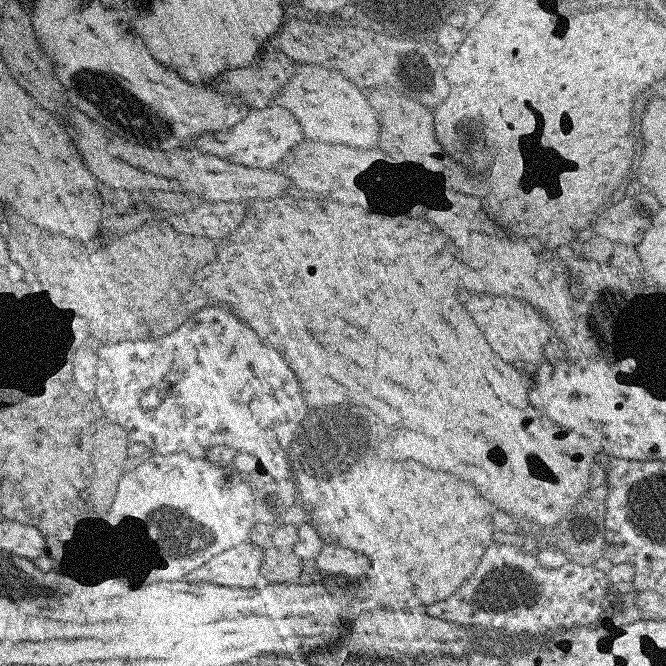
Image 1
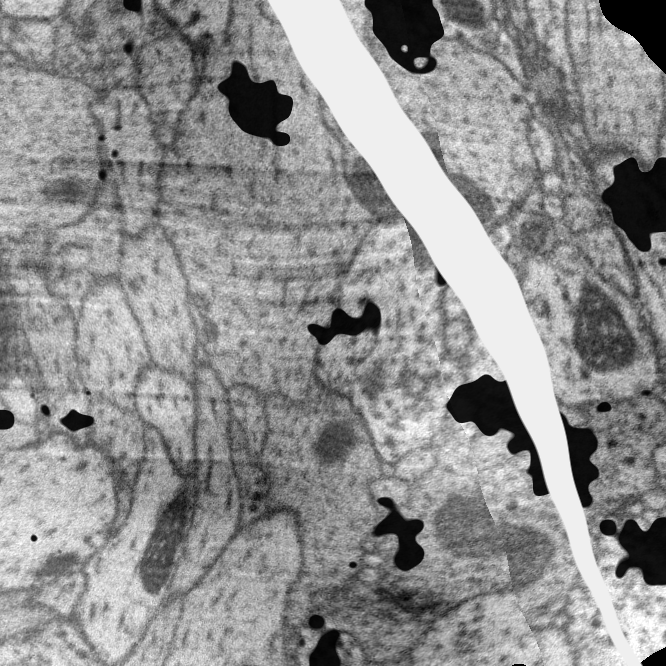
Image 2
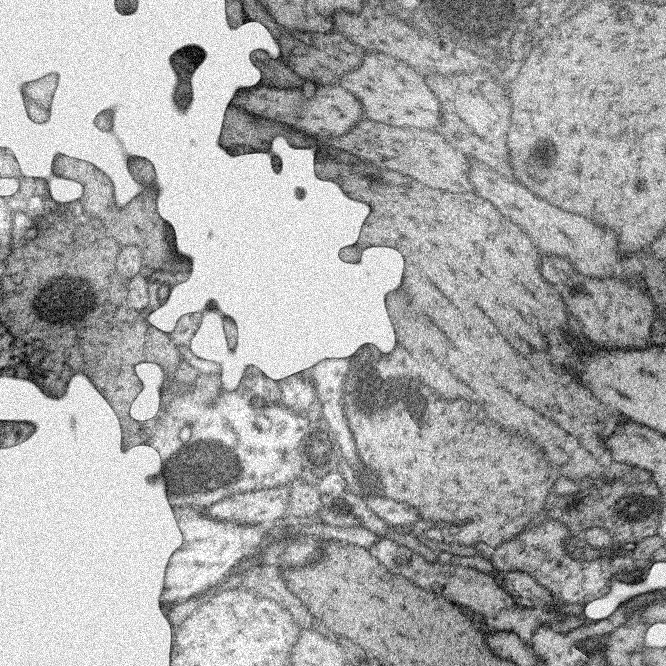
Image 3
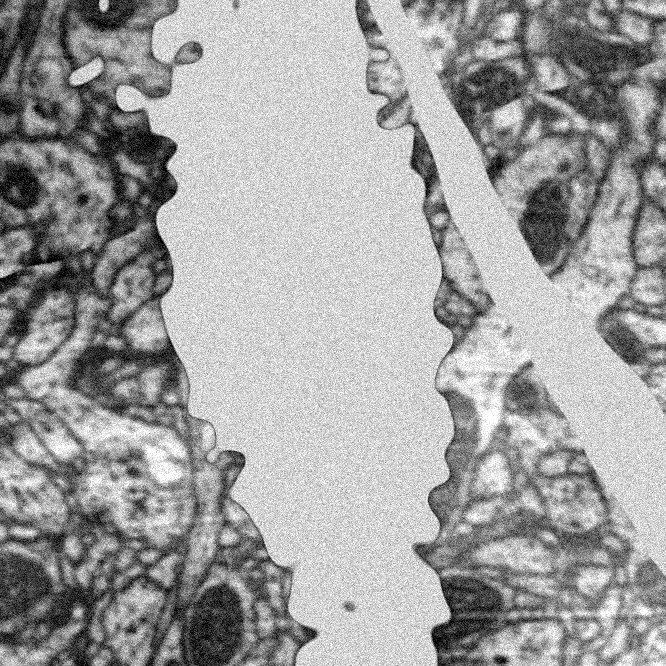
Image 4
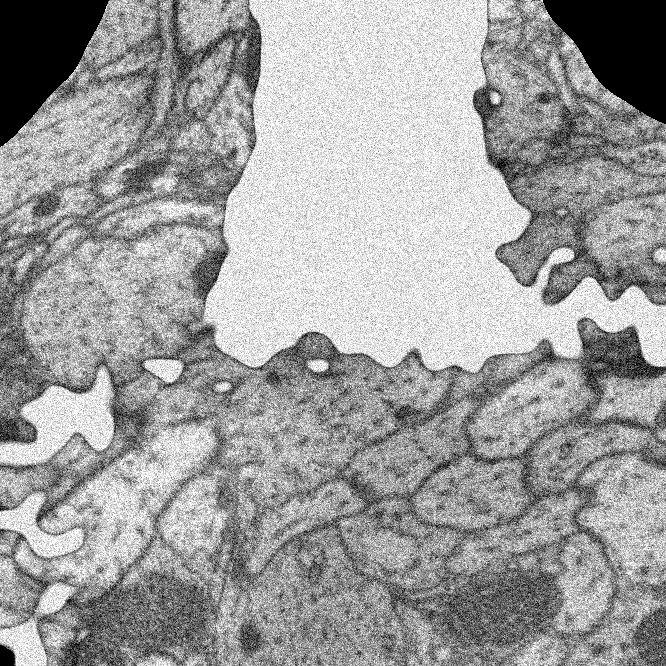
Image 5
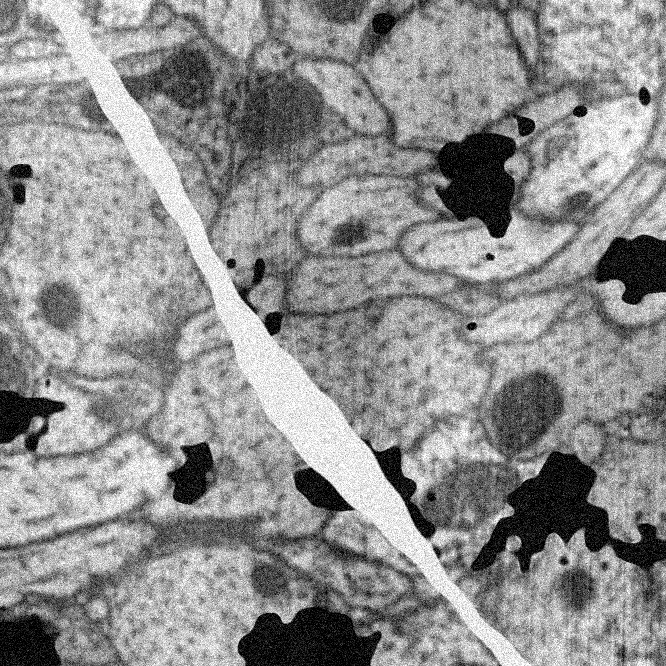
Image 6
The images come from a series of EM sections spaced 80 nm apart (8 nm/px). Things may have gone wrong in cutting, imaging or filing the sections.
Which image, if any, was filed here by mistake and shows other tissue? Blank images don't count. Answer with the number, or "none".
4

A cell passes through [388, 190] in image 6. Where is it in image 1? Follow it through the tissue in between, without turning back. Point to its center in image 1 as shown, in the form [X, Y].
[329, 107]

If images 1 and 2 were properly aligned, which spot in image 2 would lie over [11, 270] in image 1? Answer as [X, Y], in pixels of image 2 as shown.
[369, 563]

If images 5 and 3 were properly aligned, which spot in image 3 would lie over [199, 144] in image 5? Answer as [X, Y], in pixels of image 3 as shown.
[301, 481]

